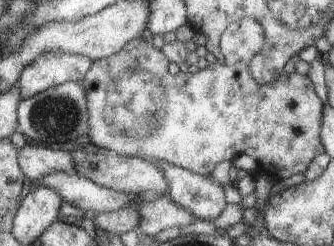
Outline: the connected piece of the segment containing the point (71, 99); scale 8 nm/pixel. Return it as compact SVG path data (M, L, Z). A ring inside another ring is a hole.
M67 81L30 98L21 99L17 109L18 128L32 144L75 140L89 130L88 95L80 81Z

